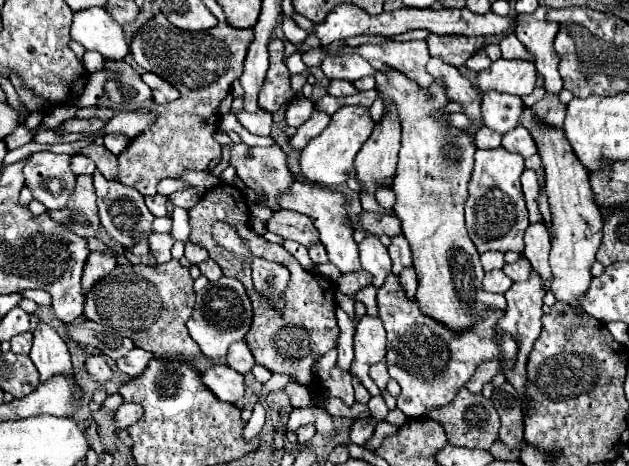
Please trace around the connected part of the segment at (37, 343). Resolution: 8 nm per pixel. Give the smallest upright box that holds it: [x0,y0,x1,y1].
[30,323,72,383]

